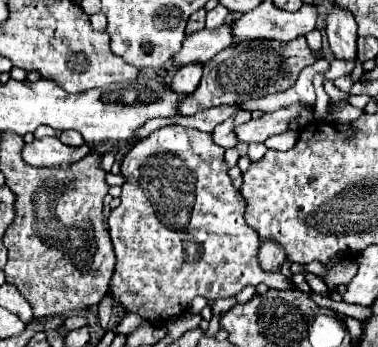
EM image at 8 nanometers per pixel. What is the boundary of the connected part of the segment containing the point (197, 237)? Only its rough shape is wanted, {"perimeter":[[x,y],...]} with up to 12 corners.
{"perimeter":[[164,126],[120,162],[118,304],[148,322],[260,282],[212,134]]}

